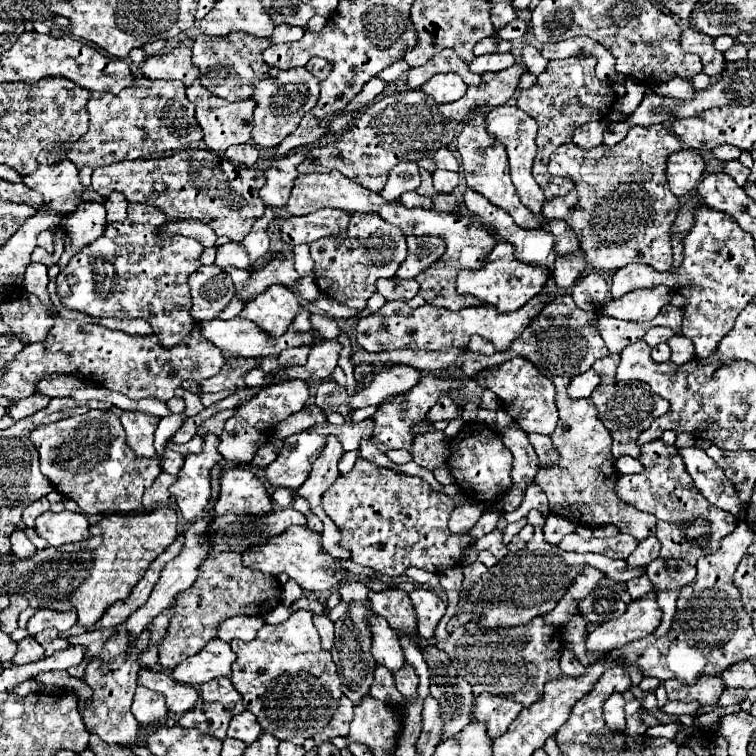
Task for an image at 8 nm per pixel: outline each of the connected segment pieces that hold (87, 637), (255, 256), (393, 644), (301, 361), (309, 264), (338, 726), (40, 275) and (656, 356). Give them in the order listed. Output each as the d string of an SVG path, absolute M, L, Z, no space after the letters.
M103 627L103 629L93 629L93 631L85 631L77 637L69 637L69 643L71 645L83 645L85 647L85 653L87 657L95 657L101 653L101 649L105 647L107 639L115 635L115 629L113 627Z
M267 207L265 215L253 225L253 231L243 239L243 247L251 259L251 265L255 265L259 259L269 255L269 235L267 235L267 225L273 219L273 209Z
M373 615L371 617L371 633L373 633L373 647L371 653L375 661L383 667L387 667L391 673L397 673L405 665L405 655L399 643L399 635L389 627L389 623Z
M299 345L299 347L291 347L281 351L279 355L279 365L287 367L287 365L305 365L305 359L311 351L311 345Z
M297 245L293 253L295 253L295 269L299 275L307 275L307 271L313 271L313 259L309 257L307 245Z
M343 695L341 701L339 701L339 709L335 711L333 719L329 721L329 725L313 737L315 745L331 741L333 737L347 737L349 735L349 723L351 723L351 719L353 719L353 703Z
M29 263L27 265L27 271L25 271L25 279L23 279L23 287L25 291L33 293L39 297L39 301L45 305L45 307L53 307L51 303L51 297L47 293L47 283L49 283L49 277L47 277L47 267L43 263Z
M659 343L659 345L653 347L651 357L653 358L653 361L657 361L657 363L669 361L669 357L671 357L671 349L667 347L667 343Z

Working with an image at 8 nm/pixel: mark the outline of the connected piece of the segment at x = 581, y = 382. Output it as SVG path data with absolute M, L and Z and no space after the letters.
M589 369L589 371L573 377L571 383L569 383L569 387L567 387L567 391L569 391L571 399L579 399L579 397L589 397L591 391L597 385L599 385L599 375L593 369Z

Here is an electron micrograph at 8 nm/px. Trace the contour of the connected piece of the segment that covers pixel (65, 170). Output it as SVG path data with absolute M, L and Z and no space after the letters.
M67 159L55 165L39 165L35 173L23 177L23 183L41 193L45 205L61 215L73 213L85 201L105 203L103 195L81 185L77 167Z

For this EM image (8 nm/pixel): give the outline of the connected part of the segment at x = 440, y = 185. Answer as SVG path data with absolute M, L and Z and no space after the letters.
M437 169L433 173L433 183L435 183L437 191L451 193L459 183L459 175L453 173L453 171L441 171L441 169Z

